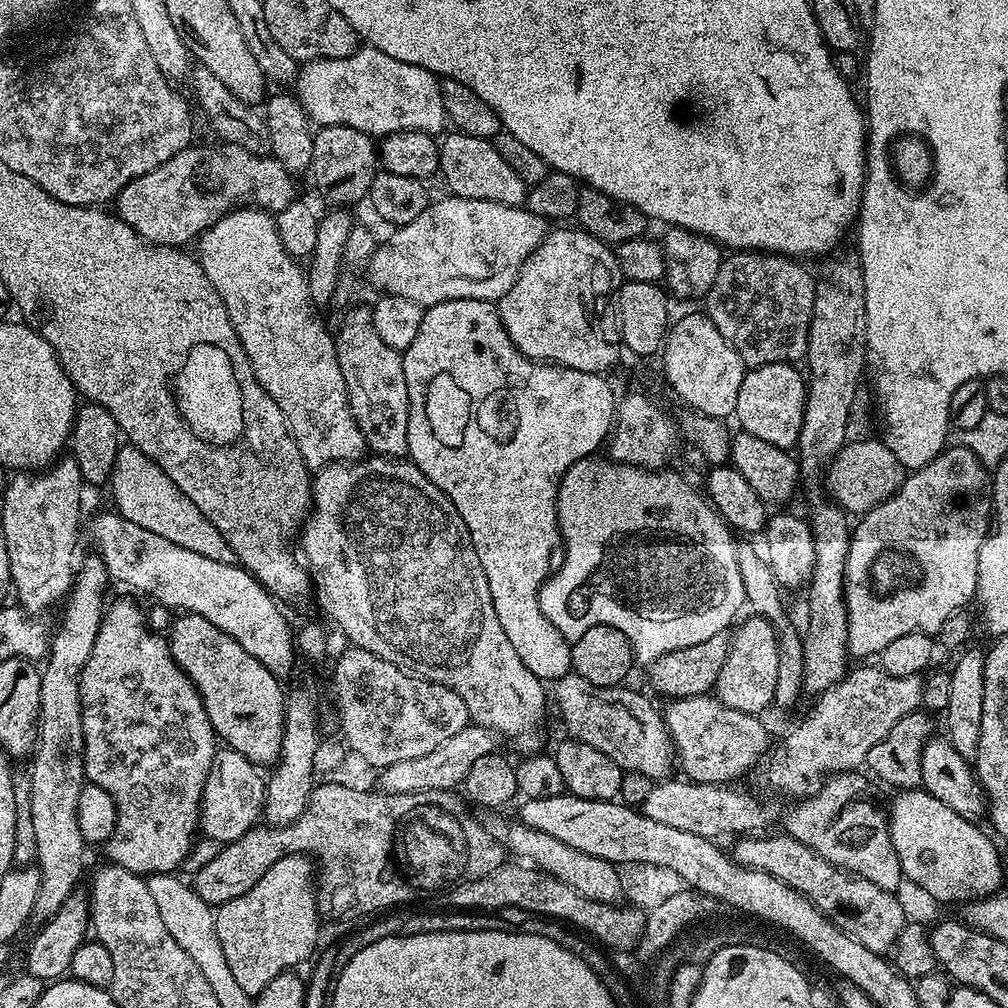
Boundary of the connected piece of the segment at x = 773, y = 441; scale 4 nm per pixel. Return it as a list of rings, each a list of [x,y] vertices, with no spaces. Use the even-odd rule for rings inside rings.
[[[771,364],[745,371],[734,413],[734,420],[740,423],[739,431],[754,434],[754,438],[762,438],[770,446],[789,450],[797,447],[804,425],[804,402],[808,398],[805,373],[798,369],[796,364]]]

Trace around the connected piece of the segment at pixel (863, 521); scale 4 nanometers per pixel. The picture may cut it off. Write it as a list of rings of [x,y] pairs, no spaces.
[[[963,446],[945,447],[926,466],[915,469],[911,474],[905,475],[904,484],[886,502],[874,506],[868,512],[859,517],[860,525],[852,528],[852,541],[850,550],[846,554],[846,570],[844,571],[844,601],[848,611],[848,651],[853,657],[872,656],[880,653],[894,638],[902,638],[902,634],[914,634],[926,632],[939,633],[942,622],[946,618],[957,615],[969,603],[973,603],[976,595],[976,583],[978,582],[978,554],[980,547],[990,531],[990,521],[994,516],[992,498],[990,495],[990,472],[978,457],[969,448]]]

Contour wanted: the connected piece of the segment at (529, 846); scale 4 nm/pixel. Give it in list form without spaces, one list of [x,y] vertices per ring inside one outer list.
[[[488,814],[483,817],[482,823],[488,829],[489,834],[498,841],[501,841],[509,853],[512,852],[517,861],[527,862],[531,867],[547,872],[549,876],[566,882],[580,894],[591,900],[610,901],[611,898],[620,895],[619,870],[617,865],[606,862],[602,858],[596,858],[594,854],[586,854],[582,850],[574,850],[566,846],[566,842],[558,842],[551,834],[542,834],[542,830],[534,830],[530,826],[513,822],[507,824],[500,817],[500,814]]]

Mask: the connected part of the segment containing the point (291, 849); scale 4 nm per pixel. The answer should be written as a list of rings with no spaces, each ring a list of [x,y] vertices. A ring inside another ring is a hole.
[[[333,782],[317,783],[308,795],[308,805],[302,810],[298,819],[279,826],[251,828],[249,832],[242,834],[242,838],[223,845],[217,856],[210,857],[197,870],[196,880],[194,879],[196,893],[207,904],[213,906],[225,904],[246,894],[246,890],[250,890],[254,882],[258,882],[258,878],[266,874],[266,870],[270,870],[270,866],[274,866],[274,862],[278,862],[283,856],[303,854],[318,865],[316,910],[325,921],[343,921],[349,912],[356,912],[356,908],[373,908],[376,912],[376,904],[385,904],[388,909],[403,905],[408,902],[408,888],[404,888],[404,884],[400,884],[400,880],[392,876],[392,868],[388,868],[388,828],[392,828],[392,820],[396,820],[396,816],[402,816],[410,810],[414,798],[415,792],[406,794],[383,790],[363,792]]]

